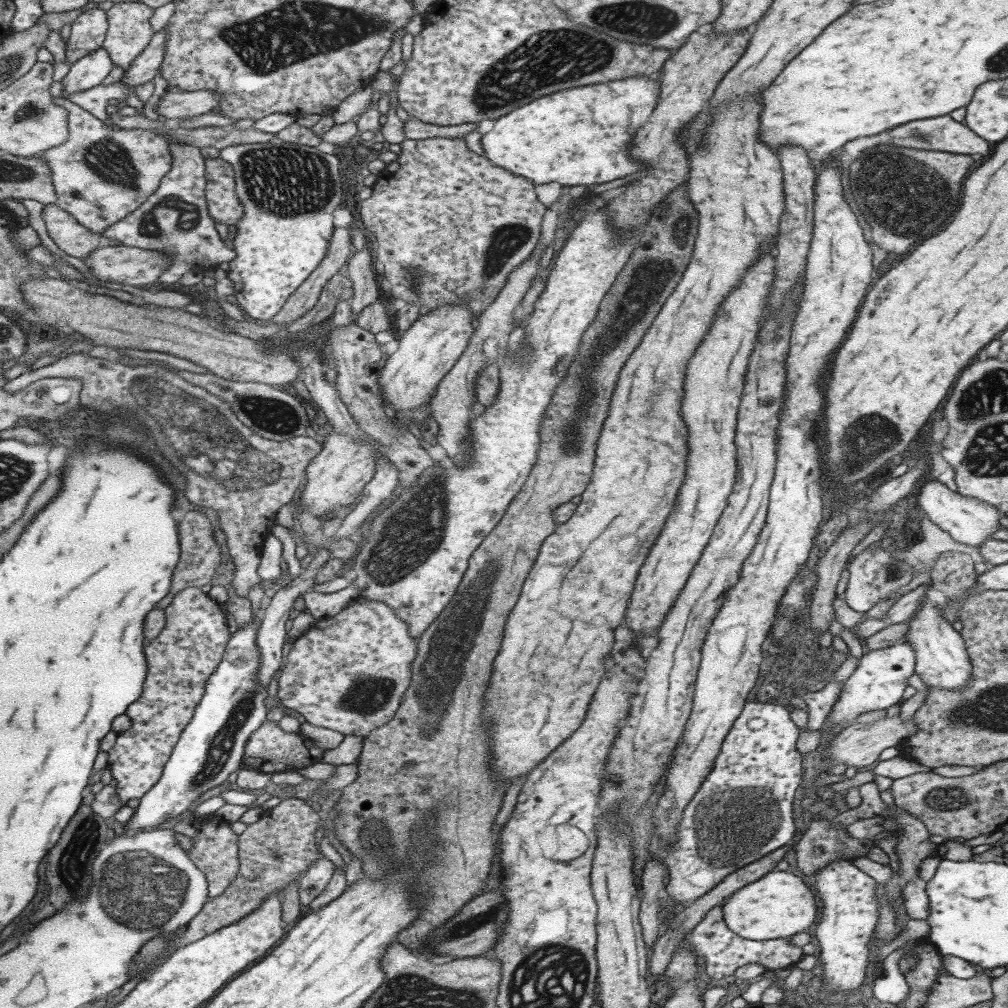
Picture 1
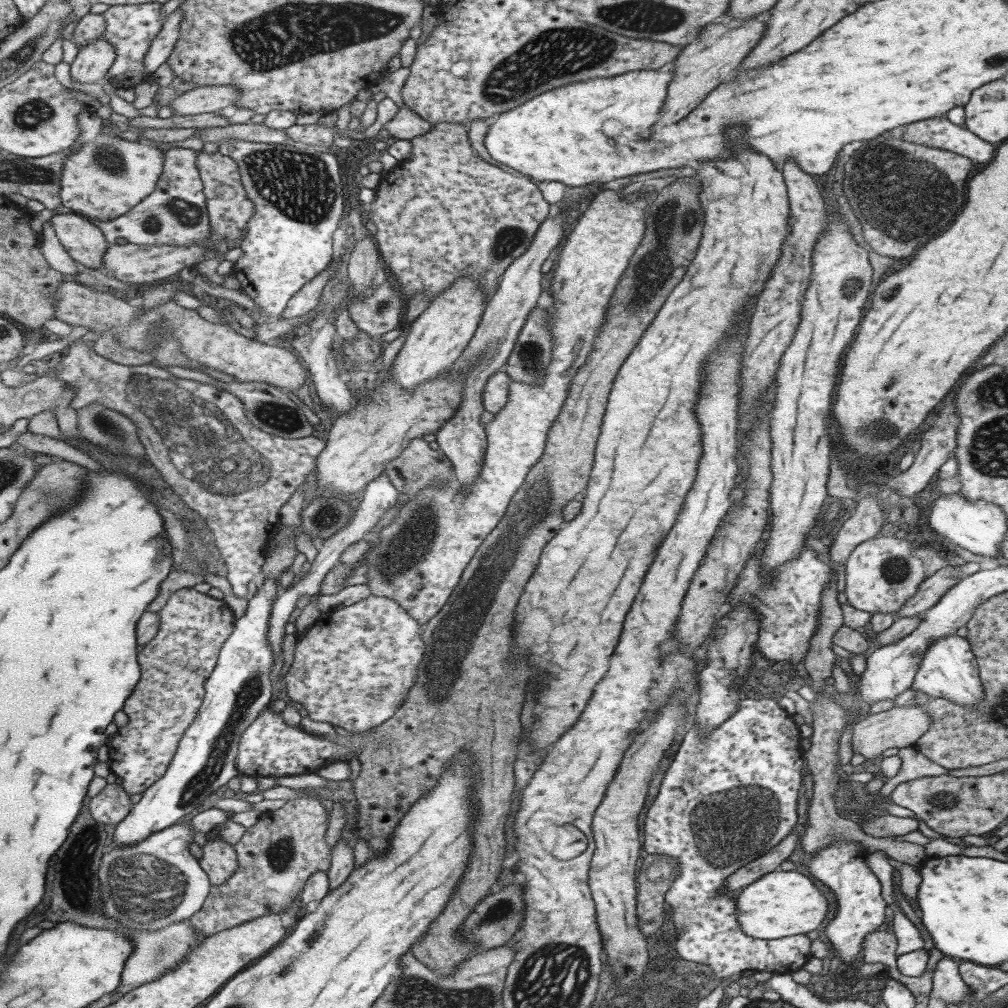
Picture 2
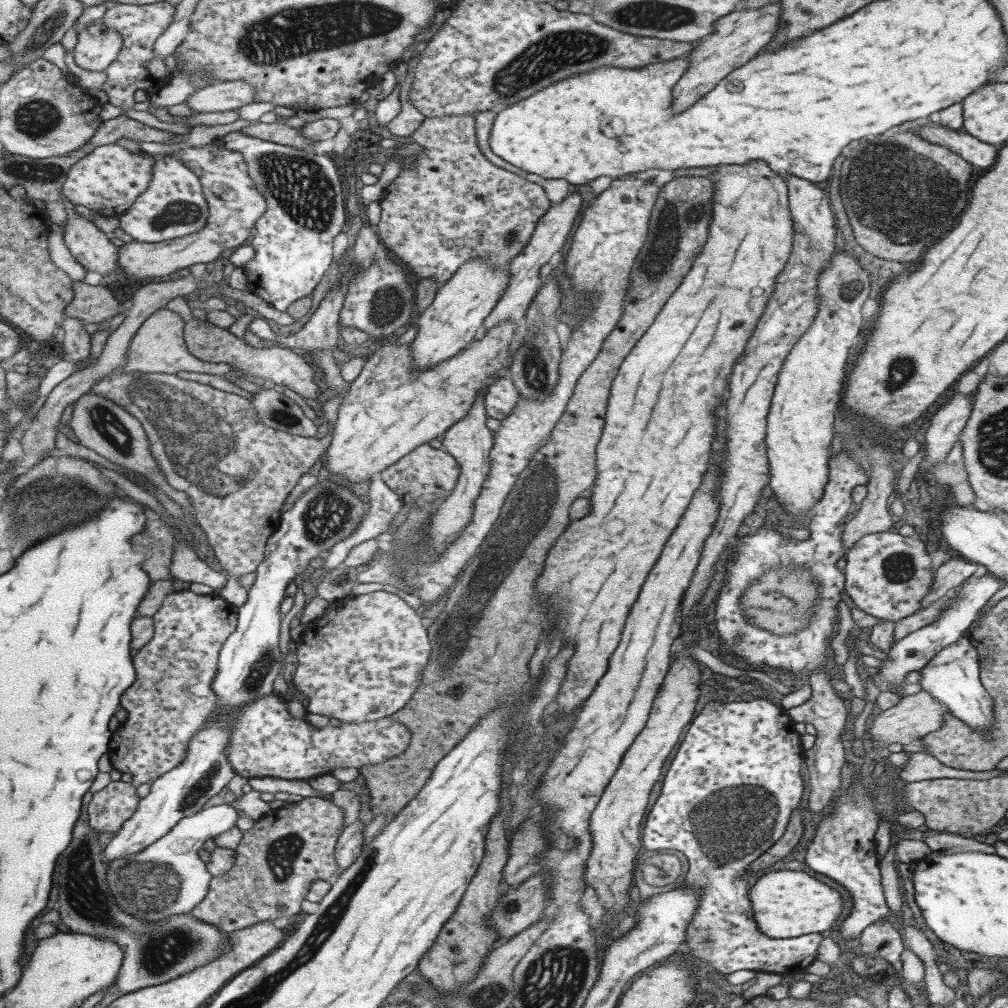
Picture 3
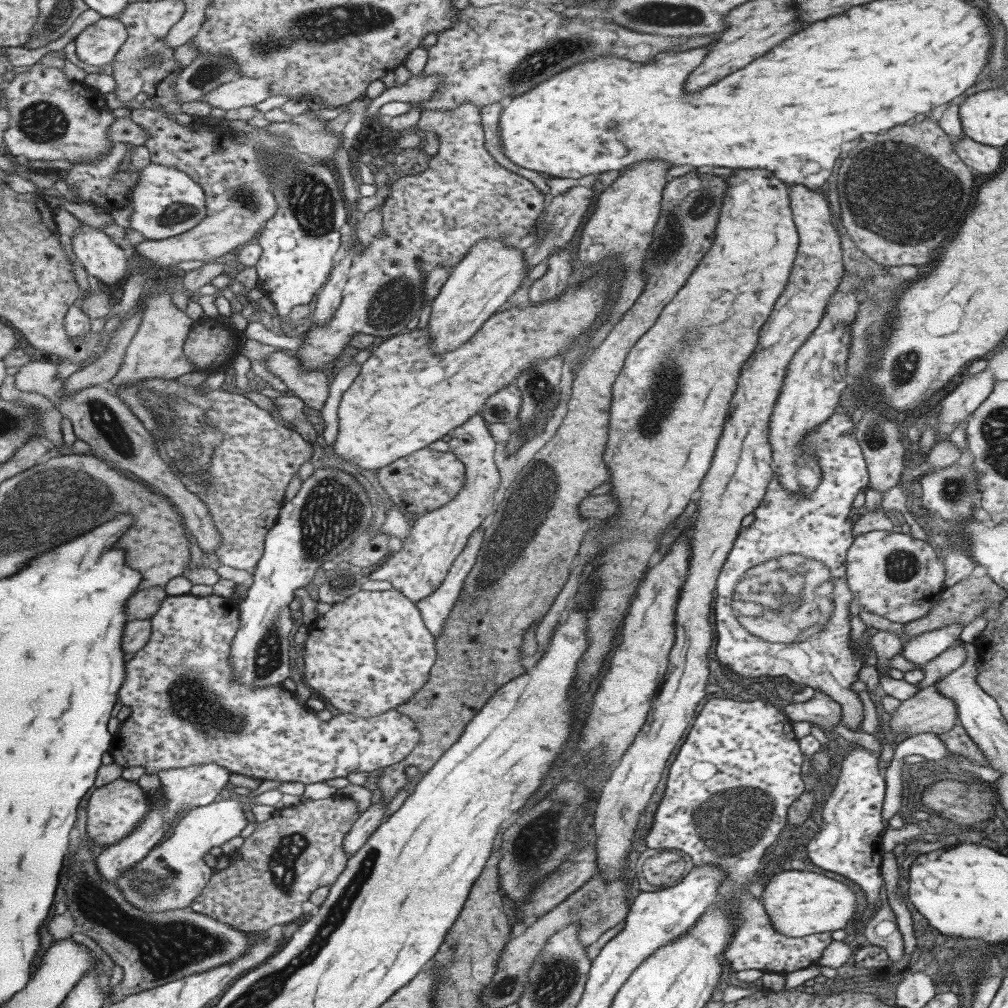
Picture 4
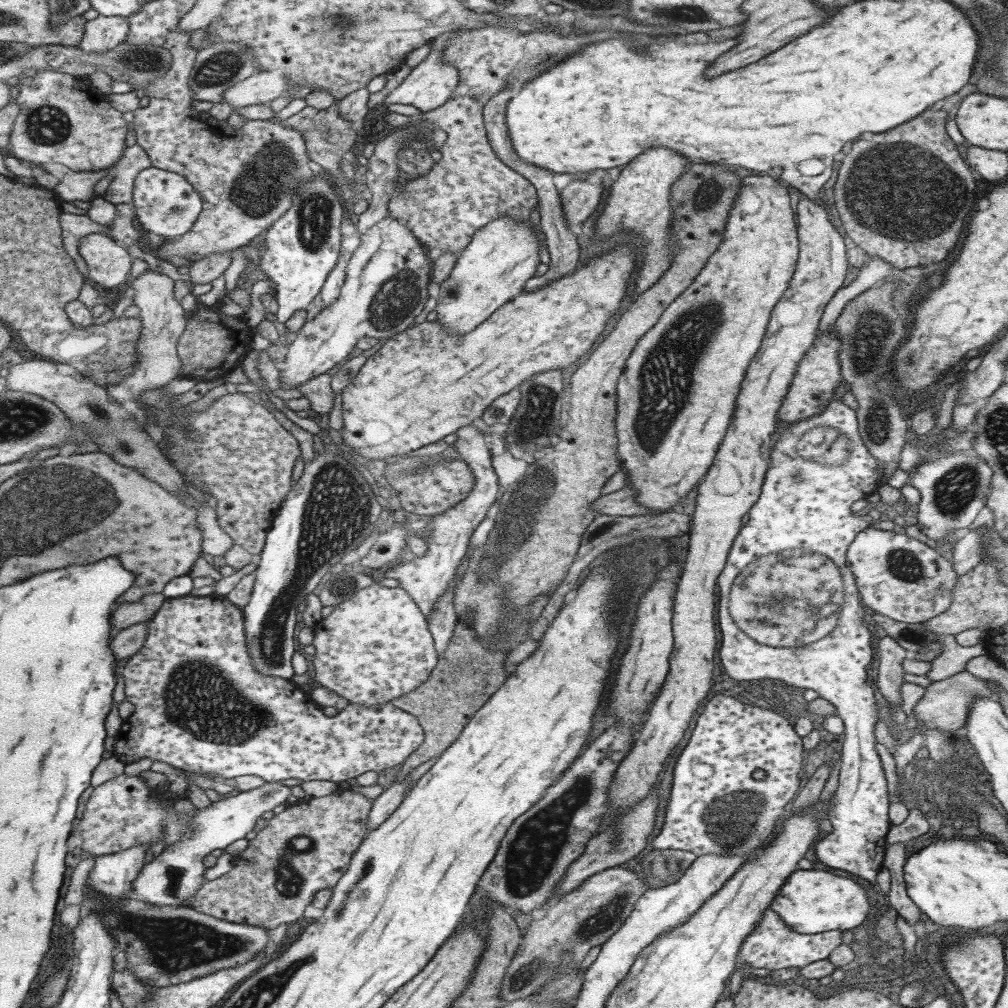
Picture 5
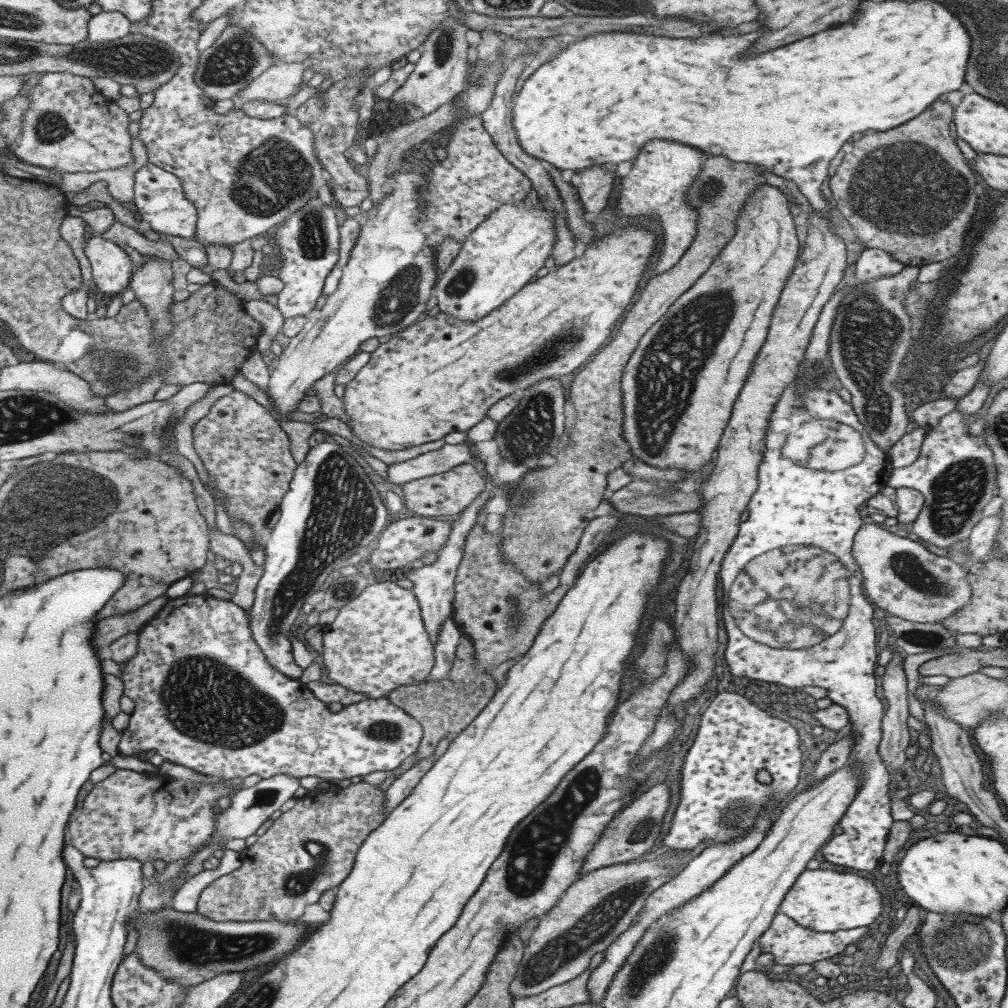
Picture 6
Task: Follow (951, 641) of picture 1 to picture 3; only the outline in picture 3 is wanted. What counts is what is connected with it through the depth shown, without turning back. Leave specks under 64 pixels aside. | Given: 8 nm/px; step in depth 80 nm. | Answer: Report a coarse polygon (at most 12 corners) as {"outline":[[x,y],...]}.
{"outline":[[968,637],[920,668],[921,691],[991,739],[993,701]]}

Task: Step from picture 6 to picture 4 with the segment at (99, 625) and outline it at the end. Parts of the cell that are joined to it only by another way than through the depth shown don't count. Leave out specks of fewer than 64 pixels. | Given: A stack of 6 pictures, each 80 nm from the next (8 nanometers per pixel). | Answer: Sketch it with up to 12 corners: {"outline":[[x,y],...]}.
{"outline":[[145,588],[125,601],[125,624],[150,619],[166,598]]}

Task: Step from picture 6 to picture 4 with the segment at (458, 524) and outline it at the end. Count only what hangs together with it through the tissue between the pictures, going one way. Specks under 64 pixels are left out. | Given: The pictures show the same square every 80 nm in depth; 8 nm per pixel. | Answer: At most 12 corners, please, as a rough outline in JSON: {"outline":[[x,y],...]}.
{"outline":[[475,413],[448,433],[464,466],[449,502],[363,571],[409,601],[435,592],[493,511],[495,442]]}

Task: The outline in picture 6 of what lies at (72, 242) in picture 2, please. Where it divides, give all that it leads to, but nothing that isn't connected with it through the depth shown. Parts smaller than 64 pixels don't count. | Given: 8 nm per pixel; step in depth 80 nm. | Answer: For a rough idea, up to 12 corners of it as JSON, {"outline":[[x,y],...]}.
{"outline":[[93,234],[82,249],[98,290],[127,289],[135,267]]}

